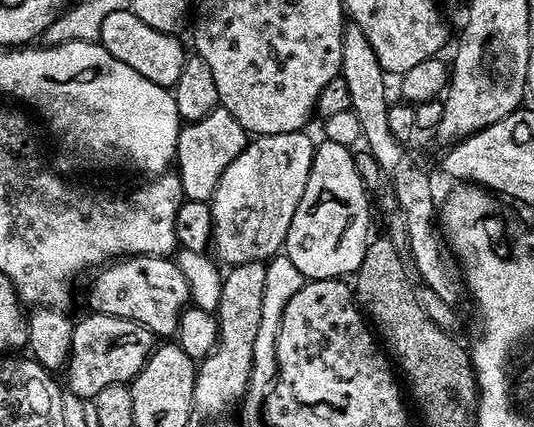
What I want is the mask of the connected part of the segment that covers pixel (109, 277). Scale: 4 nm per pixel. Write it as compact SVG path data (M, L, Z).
M129 255L101 266L93 275L96 276L88 291L88 303L95 314L113 315L140 323L156 337L175 336L176 328L180 326L180 315L190 303L186 277L182 277L182 269L178 269L175 258Z

